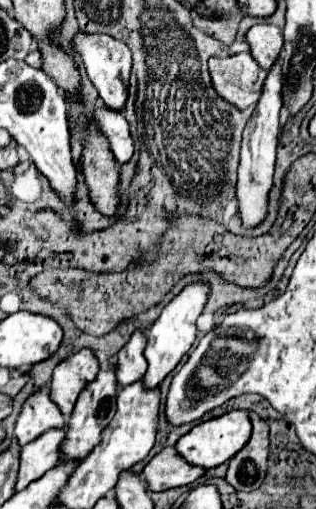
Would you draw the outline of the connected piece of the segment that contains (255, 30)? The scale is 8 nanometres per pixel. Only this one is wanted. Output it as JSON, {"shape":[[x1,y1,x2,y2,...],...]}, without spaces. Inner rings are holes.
{"shape":[[253,25,247,31,245,41,249,43,249,53,259,63,259,67,269,71,283,47,283,33,275,25]]}

